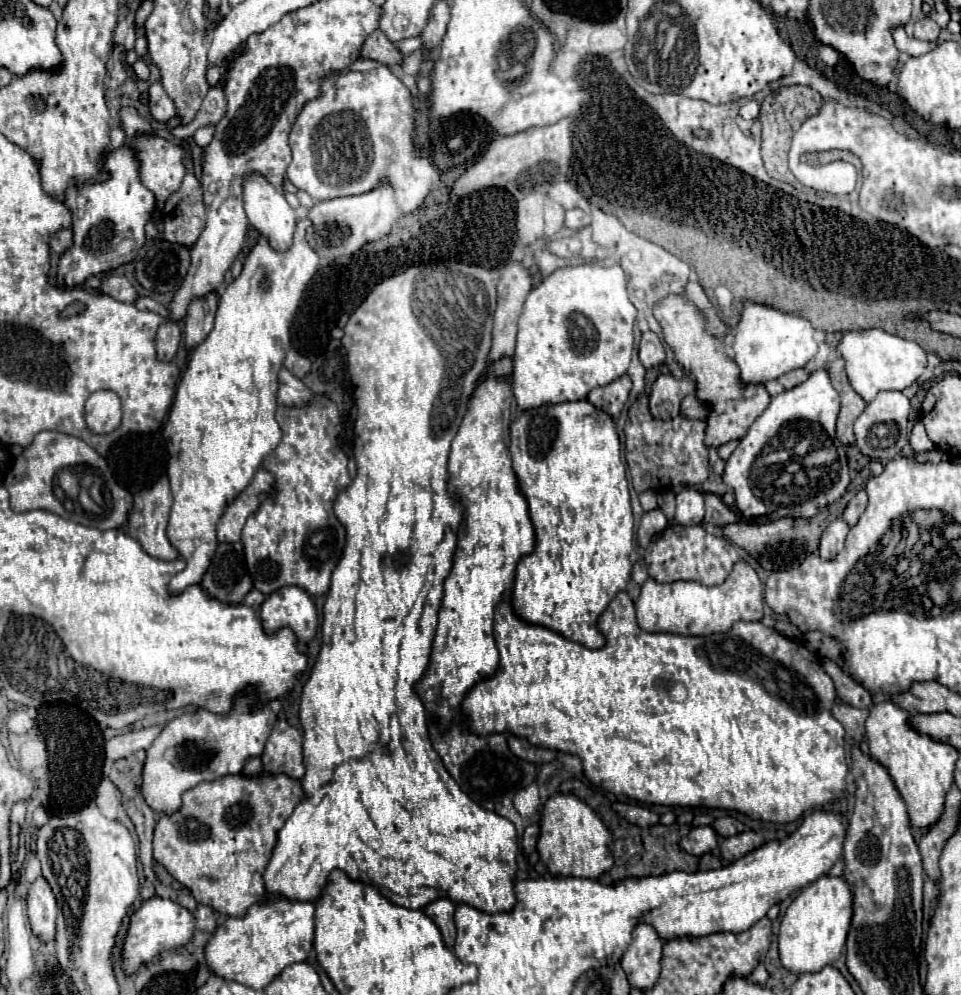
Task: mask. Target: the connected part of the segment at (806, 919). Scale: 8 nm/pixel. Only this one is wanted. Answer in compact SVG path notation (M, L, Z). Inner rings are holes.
M824 875L804 887L786 909L786 915L780 923L778 949L782 965L794 973L814 973L826 965L832 965L846 945L846 935L854 915L852 905L854 891L844 877Z

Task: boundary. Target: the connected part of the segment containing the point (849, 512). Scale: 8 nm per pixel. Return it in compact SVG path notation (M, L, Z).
M858 491L858 493L852 497L852 501L846 505L846 509L844 509L844 513L842 513L842 519L844 519L850 527L854 527L854 523L858 523L862 511L866 509L866 503L868 503L866 491Z

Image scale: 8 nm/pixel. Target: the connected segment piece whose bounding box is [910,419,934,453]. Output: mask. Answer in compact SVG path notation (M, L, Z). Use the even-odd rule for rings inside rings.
M916 419L916 423L914 423L914 429L912 429L912 433L910 433L910 445L912 445L912 449L918 453L918 451L930 451L930 449L934 449L934 443L930 443L930 439L928 439L928 435L926 435L926 429L922 427L922 421L920 419Z

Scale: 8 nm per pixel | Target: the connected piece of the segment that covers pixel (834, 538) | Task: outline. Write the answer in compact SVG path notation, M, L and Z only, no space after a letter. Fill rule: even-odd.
M842 519L832 521L826 531L822 533L820 539L820 557L822 559L836 559L836 555L842 551L846 535L848 535L848 525Z

